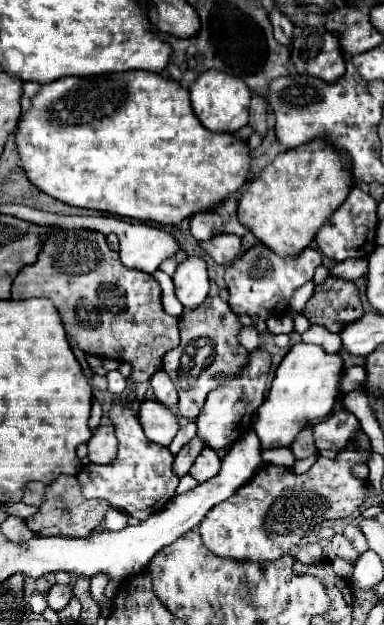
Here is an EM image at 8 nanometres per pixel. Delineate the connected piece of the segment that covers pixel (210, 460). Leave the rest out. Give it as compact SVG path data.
M206 448L194 460L194 464L190 468L190 476L196 478L198 482L204 482L204 480L210 480L212 476L216 476L218 470L220 470L220 458L218 458L218 454L212 448Z

